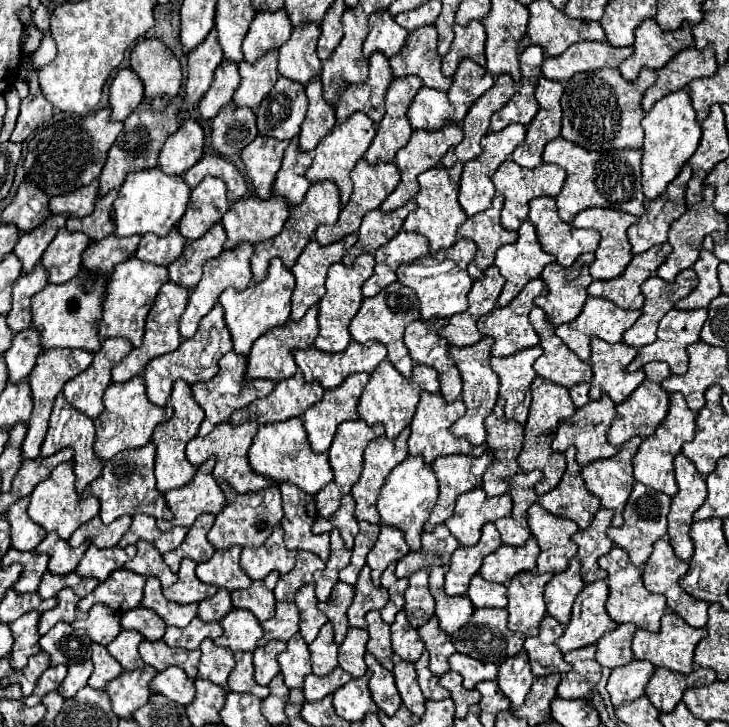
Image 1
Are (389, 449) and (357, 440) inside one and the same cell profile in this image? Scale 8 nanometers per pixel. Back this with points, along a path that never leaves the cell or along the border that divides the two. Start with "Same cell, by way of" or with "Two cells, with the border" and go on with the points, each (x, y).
Two cells, with the border (351, 493), (353, 486), (359, 481), (363, 473), (364, 453), (369, 442), (385, 435)

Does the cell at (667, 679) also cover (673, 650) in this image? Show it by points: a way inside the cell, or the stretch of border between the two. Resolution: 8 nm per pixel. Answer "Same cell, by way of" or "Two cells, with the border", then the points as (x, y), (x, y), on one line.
Two cells, with the border (656, 667), (663, 667), (681, 674), (688, 674), (696, 667)

